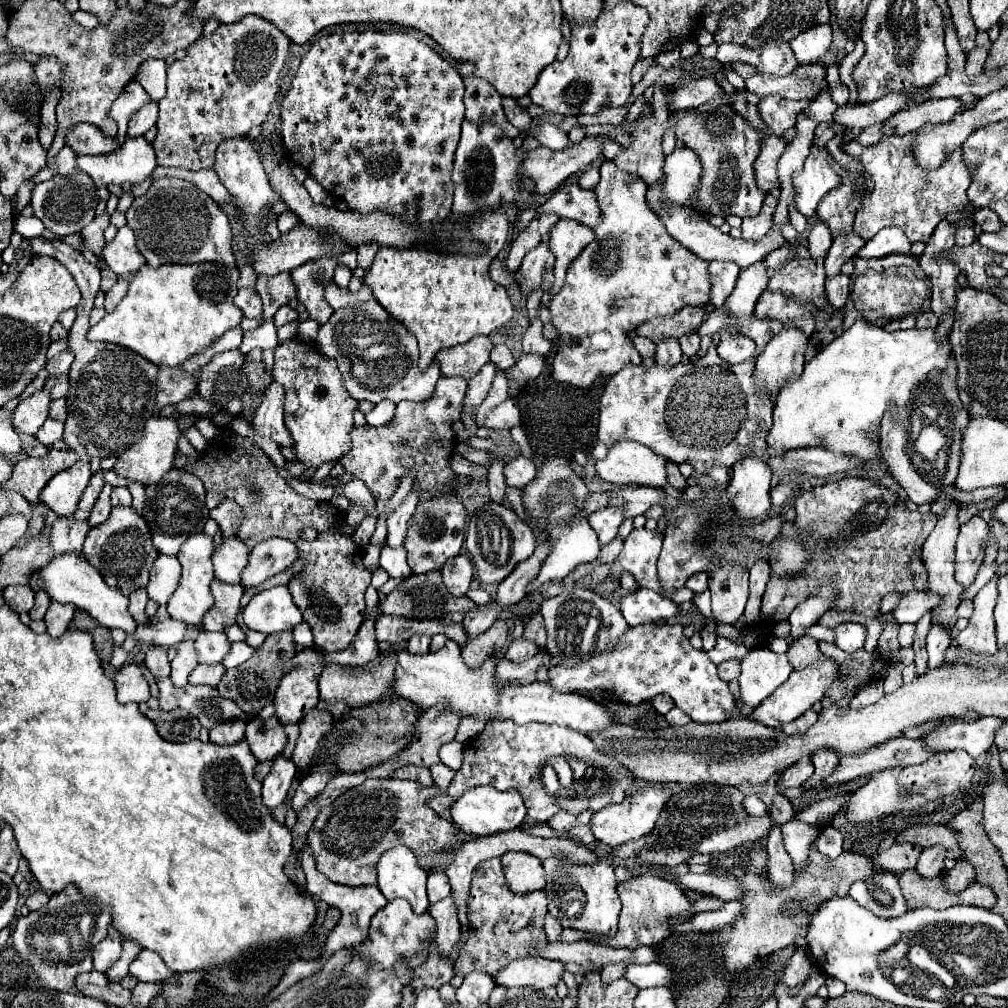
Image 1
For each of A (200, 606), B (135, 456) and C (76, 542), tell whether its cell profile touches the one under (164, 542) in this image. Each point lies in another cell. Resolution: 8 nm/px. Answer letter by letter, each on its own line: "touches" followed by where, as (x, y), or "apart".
A: touches (187, 539)
B: touches (160, 478)
C: apart

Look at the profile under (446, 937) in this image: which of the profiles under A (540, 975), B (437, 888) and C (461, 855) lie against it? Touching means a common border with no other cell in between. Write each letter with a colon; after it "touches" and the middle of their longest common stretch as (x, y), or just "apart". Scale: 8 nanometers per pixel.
A: apart
B: touches (440, 899)
C: touches (457, 914)

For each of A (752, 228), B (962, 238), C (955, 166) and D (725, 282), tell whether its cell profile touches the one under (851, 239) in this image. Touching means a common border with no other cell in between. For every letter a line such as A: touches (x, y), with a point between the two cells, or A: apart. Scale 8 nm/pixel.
A: apart
B: apart
C: touches (858, 234)
D: apart

